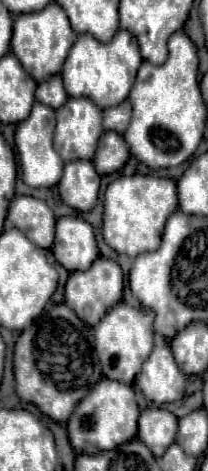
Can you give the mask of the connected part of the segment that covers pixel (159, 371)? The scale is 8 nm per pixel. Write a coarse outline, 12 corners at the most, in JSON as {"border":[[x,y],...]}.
{"border":[[155,348],[135,386],[155,404],[183,398],[171,348]]}

